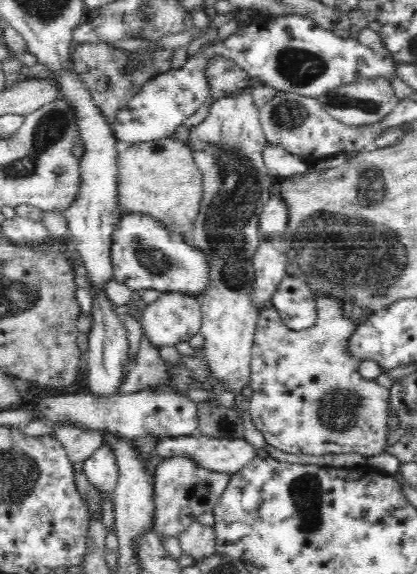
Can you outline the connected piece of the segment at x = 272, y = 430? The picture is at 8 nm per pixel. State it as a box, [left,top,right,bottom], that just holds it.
[250,300,392,455]

